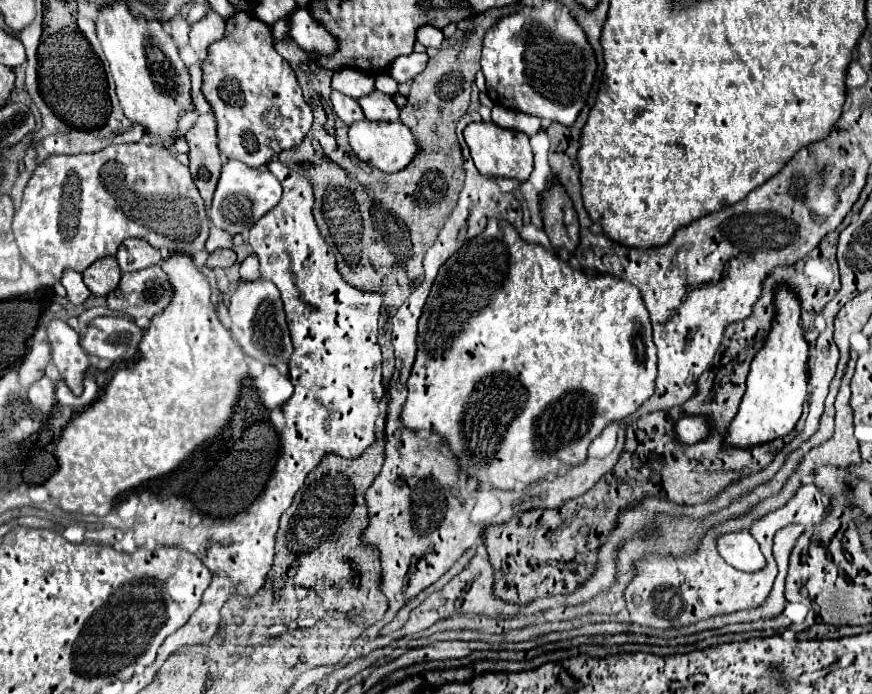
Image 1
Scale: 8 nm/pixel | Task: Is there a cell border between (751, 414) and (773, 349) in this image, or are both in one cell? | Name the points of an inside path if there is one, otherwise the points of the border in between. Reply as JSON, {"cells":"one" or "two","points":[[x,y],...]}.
{"cells":"one","points":[[768,389],[780,364]]}

